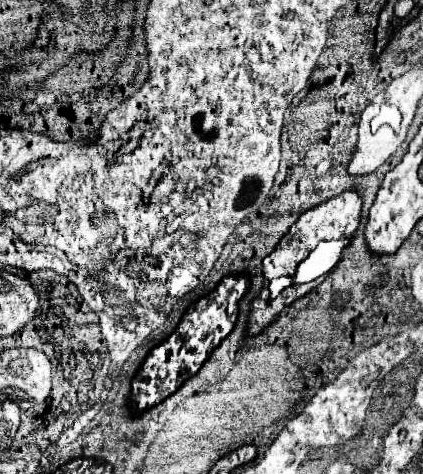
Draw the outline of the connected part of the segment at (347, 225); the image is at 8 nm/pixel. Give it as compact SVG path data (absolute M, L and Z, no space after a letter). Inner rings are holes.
M348 188L342 194L326 200L324 204L318 204L306 212L300 214L298 222L286 232L286 236L278 242L274 252L266 256L264 260L264 280L272 282L278 276L290 274L298 262L302 262L310 250L316 248L320 240L332 240L332 238L344 238L352 236L360 224L360 214L362 214L362 196L356 188Z

